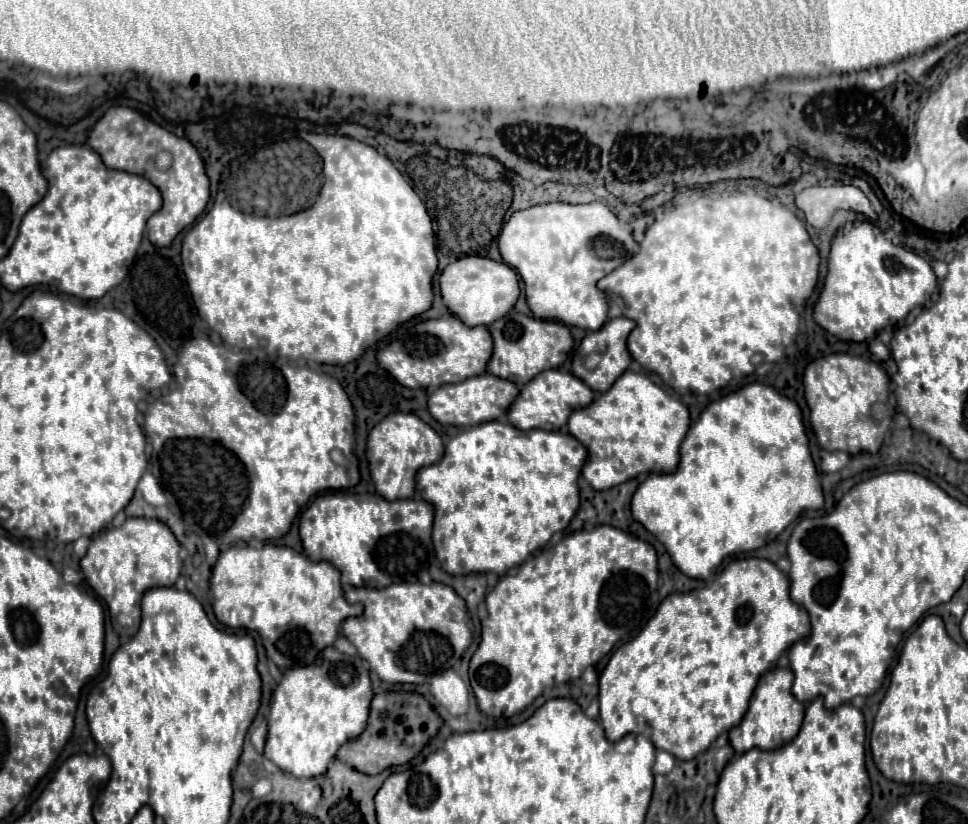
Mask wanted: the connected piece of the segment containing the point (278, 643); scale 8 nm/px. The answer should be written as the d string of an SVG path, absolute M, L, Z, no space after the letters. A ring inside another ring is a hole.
M266 544L264 548L228 548L220 554L216 566L212 568L210 590L214 596L214 614L216 618L230 628L246 628L256 632L262 638L268 658L284 672L294 666L312 666L322 664L320 652L326 646L334 646L340 636L342 622L350 616L362 616L362 604L348 604L340 586L340 572L332 564L312 562L304 554L288 546Z

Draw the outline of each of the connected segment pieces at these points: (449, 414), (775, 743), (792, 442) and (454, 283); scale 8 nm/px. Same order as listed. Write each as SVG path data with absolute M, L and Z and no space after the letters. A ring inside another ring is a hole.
M480 374L480 376L468 378L464 382L446 384L446 386L440 386L438 390L434 390L428 398L428 410L430 410L432 418L438 420L440 424L468 428L468 426L484 424L484 420L498 420L498 418L506 416L508 408L518 398L518 394L520 394L520 390L510 380L498 378L494 374Z
M774 668L760 678L754 690L754 696L750 700L748 712L744 714L742 722L728 732L730 744L738 756L752 748L776 750L796 738L796 734L800 732L800 724L804 720L806 708L792 694L792 684L794 684L794 674L790 672L790 668Z
M746 384L742 390L732 392L728 396L724 396L718 402L712 402L698 418L696 424L690 426L690 432L686 434L682 448L680 448L680 466L674 474L650 474L636 490L634 498L632 498L632 516L634 520L638 520L648 532L652 532L668 550L668 554L672 556L672 562L690 578L700 578L706 580L710 578L710 574L722 564L724 558L740 554L740 552L750 552L756 548L766 546L768 542L772 542L788 524L792 524L802 512L806 510L820 510L824 506L824 494L822 494L822 486L818 480L818 472L810 454L810 446L808 446L808 436L806 436L806 428L802 422L802 412L798 408L796 402L788 400L786 396L782 396L780 392L776 392L770 386L764 384Z
M464 256L444 268L440 274L440 292L448 310L468 326L490 326L504 318L520 296L518 274L506 264L482 256Z

